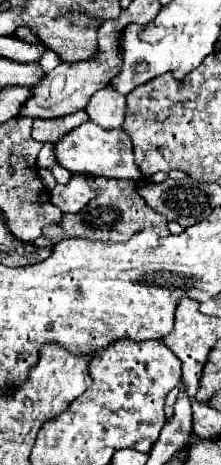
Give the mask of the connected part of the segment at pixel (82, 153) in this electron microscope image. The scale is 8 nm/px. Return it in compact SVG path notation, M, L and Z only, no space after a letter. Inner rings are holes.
M88 120L80 124L66 136L62 136L54 146L56 162L70 170L72 174L92 174L92 176L108 176L108 178L130 178L140 180L140 170L132 160L132 144L128 144L128 136L124 136L122 128L102 128L96 122Z

